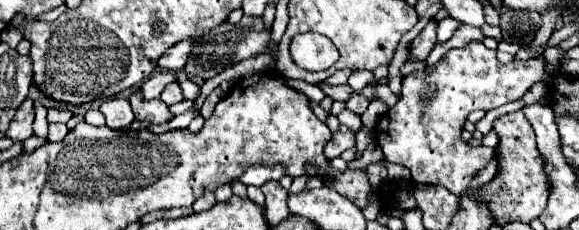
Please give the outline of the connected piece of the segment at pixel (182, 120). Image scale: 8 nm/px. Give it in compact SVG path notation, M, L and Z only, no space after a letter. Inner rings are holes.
M193 105L187 112L182 115L175 116L174 119L163 125L151 125L148 130L152 130L155 134L162 134L178 128L187 128L190 122L194 119L195 106Z

